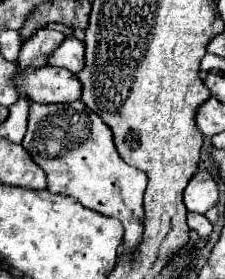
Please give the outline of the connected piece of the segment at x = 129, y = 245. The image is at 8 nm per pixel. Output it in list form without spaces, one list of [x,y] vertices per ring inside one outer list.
[[[74,101],[66,105],[32,105],[30,117],[28,117],[28,131],[22,141],[22,147],[30,153],[34,163],[46,171],[48,191],[56,195],[70,195],[88,209],[120,219],[120,223],[124,225],[122,251],[126,255],[134,255],[138,251],[136,247],[142,241],[142,213],[144,213],[142,193],[146,189],[146,175],[130,167],[126,161],[122,161],[122,157],[118,157],[110,127],[106,127],[94,111],[86,109],[82,101]]]

